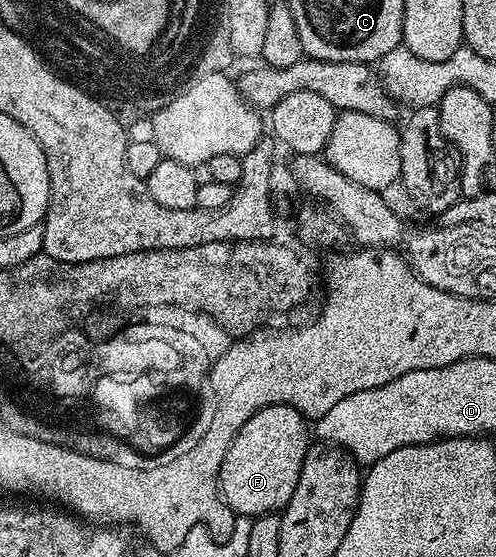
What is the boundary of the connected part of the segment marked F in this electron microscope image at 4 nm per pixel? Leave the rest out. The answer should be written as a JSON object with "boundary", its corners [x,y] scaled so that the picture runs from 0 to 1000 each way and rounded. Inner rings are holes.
{"boundary":[[[548,725],[518,738],[490,761],[458,801],[458,815],[450,822],[450,837],[438,860],[456,914],[464,912],[478,926],[508,930],[558,923],[573,916],[579,901],[587,901],[587,887],[595,887],[595,865],[603,865],[603,844],[611,844],[611,829],[625,806],[613,759],[617,761],[613,747],[591,731]]]}

